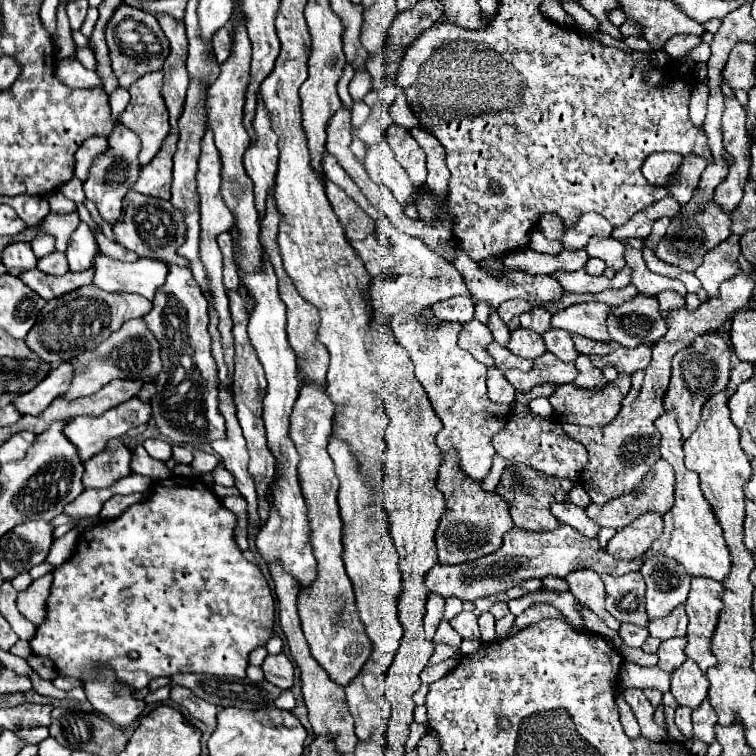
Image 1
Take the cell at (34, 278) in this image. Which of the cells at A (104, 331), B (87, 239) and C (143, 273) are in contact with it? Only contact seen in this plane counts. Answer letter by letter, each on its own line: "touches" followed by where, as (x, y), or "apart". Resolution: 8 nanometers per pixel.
A: touches (69, 291)
B: touches (81, 270)
C: touches (94, 273)

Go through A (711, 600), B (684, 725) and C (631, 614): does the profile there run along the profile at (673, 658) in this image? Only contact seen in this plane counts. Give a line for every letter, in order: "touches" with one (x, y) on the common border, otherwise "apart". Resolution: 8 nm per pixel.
A: touches (685, 647)
B: apart
C: apart

